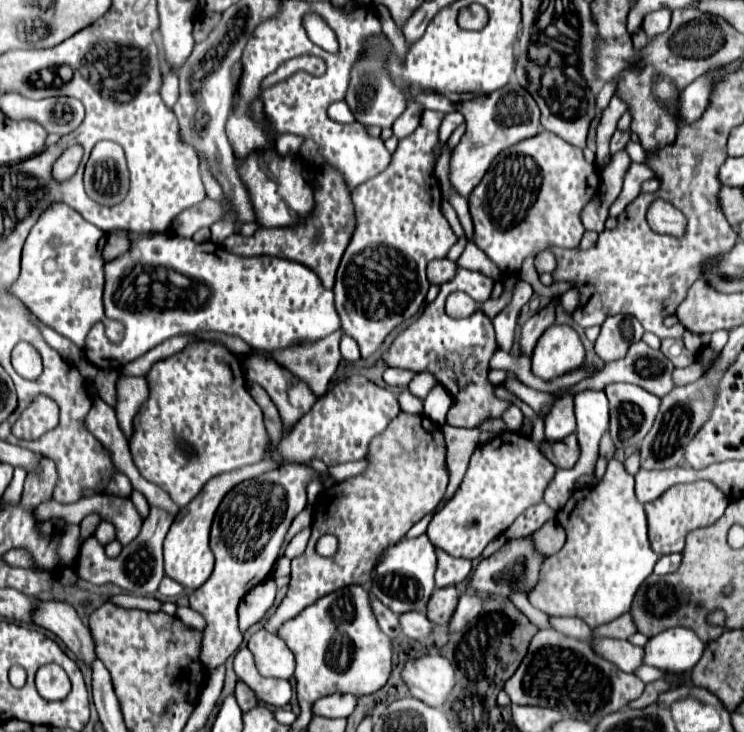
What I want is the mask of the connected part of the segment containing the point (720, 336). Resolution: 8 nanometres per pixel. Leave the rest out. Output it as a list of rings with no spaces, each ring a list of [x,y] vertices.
[[[718,330],[718,332],[714,332],[714,334],[712,334],[712,342],[710,342],[712,352],[718,354],[718,352],[724,348],[726,342],[728,342],[728,332],[726,332],[726,330]]]

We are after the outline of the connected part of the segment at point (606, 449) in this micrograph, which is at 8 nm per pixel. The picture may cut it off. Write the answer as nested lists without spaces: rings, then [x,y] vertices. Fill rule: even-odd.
[[[609,430],[604,434],[604,438],[602,438],[602,442],[600,442],[600,454],[602,454],[602,458],[606,458],[606,460],[612,460],[614,458],[614,444],[612,444],[612,438],[610,436]]]

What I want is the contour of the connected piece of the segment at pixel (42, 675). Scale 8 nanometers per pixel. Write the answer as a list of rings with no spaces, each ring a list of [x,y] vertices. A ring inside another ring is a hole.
[[[48,664],[36,672],[36,690],[44,700],[62,700],[70,690],[70,680],[60,666]]]

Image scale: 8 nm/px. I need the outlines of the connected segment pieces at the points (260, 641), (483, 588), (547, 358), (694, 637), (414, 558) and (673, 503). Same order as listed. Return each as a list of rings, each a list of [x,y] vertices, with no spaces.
[[[258,630],[256,634],[250,636],[248,648],[256,658],[256,666],[260,674],[272,678],[284,678],[284,680],[294,678],[294,670],[296,670],[294,654],[278,636],[268,634],[266,630]]]
[[[532,536],[508,540],[498,552],[494,552],[490,558],[484,558],[478,564],[478,568],[472,574],[470,586],[476,592],[498,594],[498,596],[504,596],[504,598],[510,598],[510,594],[514,594],[514,592],[530,594],[536,588],[536,584],[540,582],[540,570],[542,570],[544,560],[546,560],[546,556],[542,552],[538,552]]]
[[[550,326],[532,352],[532,374],[550,382],[584,364],[584,346],[570,326]]]
[[[684,626],[668,628],[664,634],[648,640],[648,646],[644,648],[644,662],[676,674],[690,672],[700,662],[704,648],[706,642],[702,642],[694,630]]]
[[[428,536],[406,538],[396,546],[386,550],[386,556],[378,562],[372,574],[372,594],[396,614],[404,612],[424,612],[426,604],[434,592],[434,572],[436,572],[436,548],[430,544]]]
[[[698,480],[694,484],[676,484],[664,492],[656,502],[644,506],[648,516],[648,536],[652,534],[652,550],[656,554],[672,554],[684,550],[686,536],[702,526],[714,524],[726,510],[728,498],[724,492],[708,480]]]

